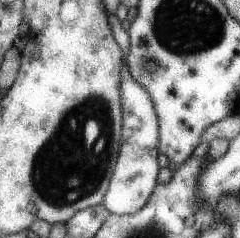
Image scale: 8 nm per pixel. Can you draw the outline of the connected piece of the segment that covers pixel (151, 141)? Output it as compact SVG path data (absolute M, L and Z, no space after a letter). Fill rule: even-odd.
M124 56L120 92L123 104L123 144L120 144L120 157L117 159L116 169L108 192L106 192L104 200L102 200L102 206L111 214L126 215L140 211L140 208L147 204L152 192L158 186L159 164L156 164L156 158L159 158L159 156L156 156L156 154L159 154L159 122L151 102L151 96L147 89L132 77L132 68L128 66L126 56Z

